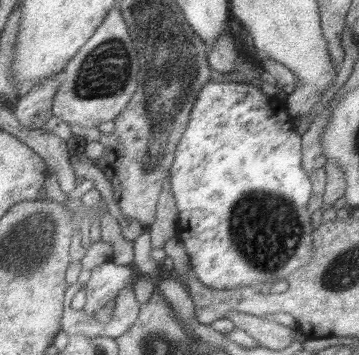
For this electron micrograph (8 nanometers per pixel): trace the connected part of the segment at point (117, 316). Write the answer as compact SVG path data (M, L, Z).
M76 283L76 285L70 285L66 287L64 291L64 299L62 299L62 305L64 305L64 311L62 311L62 321L60 321L60 327L62 331L68 335L68 337L74 337L74 335L86 335L86 337L108 337L108 339L118 339L120 335L124 335L132 325L134 321L138 319L138 313L140 313L140 305L136 303L134 299L134 289L132 287L126 287L122 289L122 293L118 293L116 301L114 301L114 311L112 311L112 317L106 325L98 323L94 317L86 317L82 311L72 311L72 299L74 295L80 291L82 287Z

